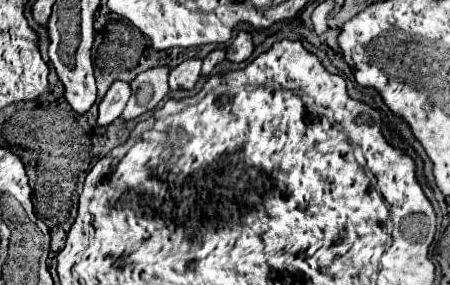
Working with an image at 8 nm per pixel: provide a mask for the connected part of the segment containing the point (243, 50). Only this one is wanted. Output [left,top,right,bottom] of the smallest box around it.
[227,31,253,63]

